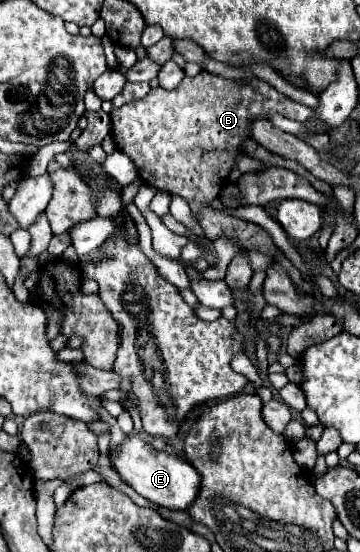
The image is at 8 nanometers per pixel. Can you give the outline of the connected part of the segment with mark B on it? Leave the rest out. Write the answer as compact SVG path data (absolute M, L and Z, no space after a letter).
M201 71L197 77L185 77L171 91L155 87L149 95L145 95L145 99L111 109L109 115L113 123L113 139L119 151L129 155L135 163L139 177L159 191L185 197L191 211L201 213L199 225L209 241L227 237L247 247L247 251L251 249L271 257L275 263L285 267L297 288L313 294L311 284L304 281L300 271L283 255L283 251L275 247L271 235L263 227L209 209L209 203L223 189L227 175L235 169L235 155L239 153L241 139L249 135L249 119L255 119L257 115L269 117L273 111L301 123L313 119L311 107L287 99L263 79L251 77L251 83L245 83Z

